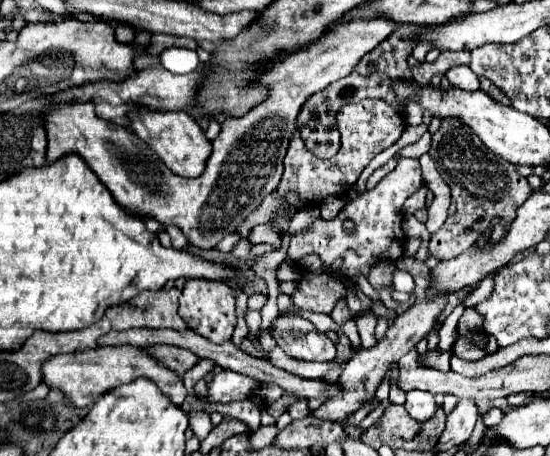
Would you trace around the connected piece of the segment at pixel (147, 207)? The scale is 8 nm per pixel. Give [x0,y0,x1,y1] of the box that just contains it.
[43,17,393,249]

